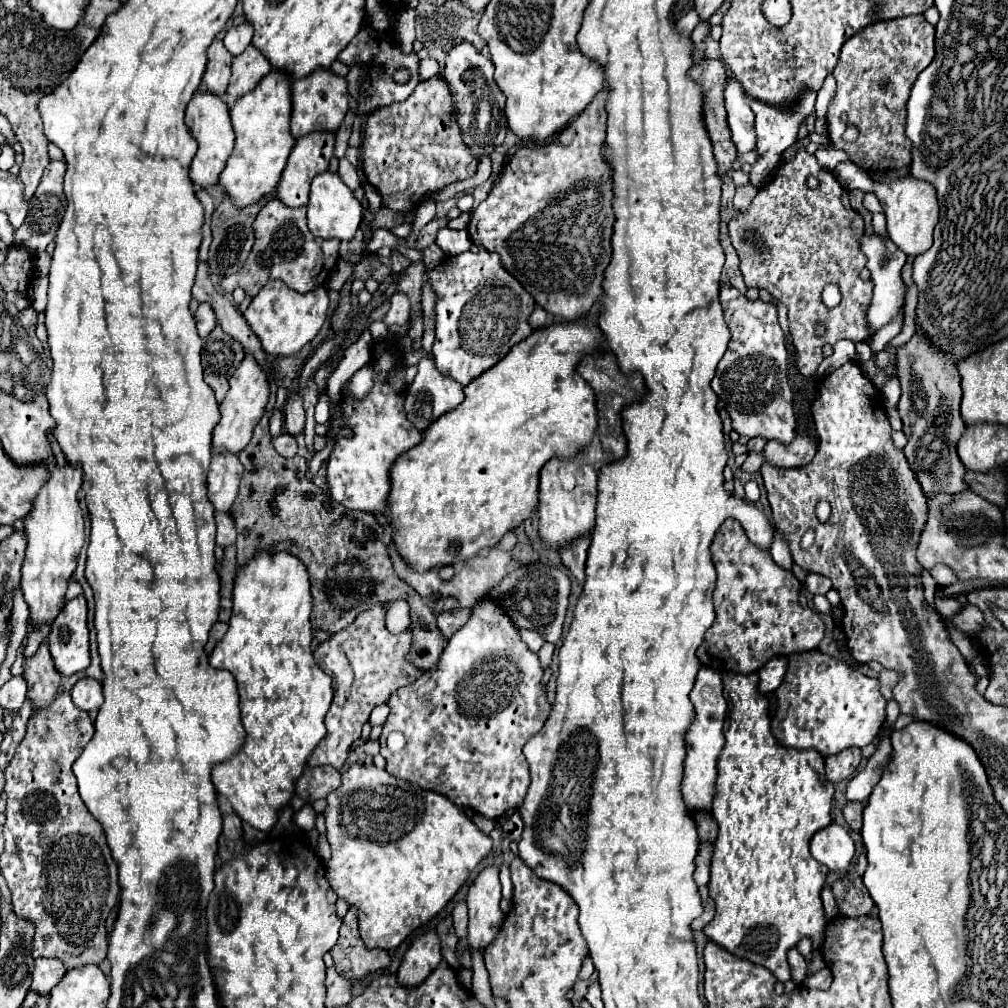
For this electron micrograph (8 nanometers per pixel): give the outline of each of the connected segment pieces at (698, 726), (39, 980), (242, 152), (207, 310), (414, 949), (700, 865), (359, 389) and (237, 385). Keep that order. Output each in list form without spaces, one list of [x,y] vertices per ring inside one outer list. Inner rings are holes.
[[[700,668],[696,676],[696,684],[690,692],[690,700],[694,706],[694,720],[686,730],[686,758],[684,758],[684,778],[682,778],[682,796],[686,806],[694,810],[712,810],[714,798],[714,782],[716,782],[716,762],[724,746],[724,714],[726,700],[722,696],[722,676],[712,668]]]
[[[38,958],[34,964],[34,972],[32,972],[32,988],[36,994],[48,996],[50,990],[58,984],[58,980],[62,980],[62,976],[66,974],[66,968],[62,962],[54,960],[54,958]]]
[[[272,70],[260,80],[254,90],[238,98],[230,110],[232,126],[236,132],[236,146],[226,162],[226,168],[220,174],[218,184],[238,208],[256,204],[280,182],[288,154],[294,146],[294,138],[290,134],[290,84],[292,82],[286,78],[286,74],[282,74],[280,70]]]
[[[200,304],[196,314],[194,314],[194,318],[196,318],[196,330],[198,330],[200,338],[206,338],[214,330],[214,326],[216,326],[214,310],[210,308],[210,304]]]
[[[426,932],[410,944],[404,960],[398,968],[398,980],[404,986],[416,986],[426,980],[426,976],[442,962],[440,938],[436,932]]]
[[[702,844],[698,850],[698,858],[696,858],[696,872],[694,872],[694,880],[698,886],[706,886],[708,884],[708,874],[710,874],[710,860],[712,860],[712,848],[710,844]]]
[[[366,364],[364,368],[360,368],[354,376],[352,376],[352,380],[350,380],[350,384],[348,384],[348,392],[350,394],[354,394],[356,398],[364,398],[368,392],[370,392],[370,388],[372,388],[372,368],[370,368],[370,364]]]
[[[246,356],[242,364],[236,368],[236,372],[230,378],[230,388],[226,392],[226,398],[220,404],[220,422],[214,428],[214,438],[212,438],[212,448],[214,452],[230,452],[238,454],[252,438],[252,430],[258,424],[258,420],[264,414],[264,408],[270,398],[270,382],[266,382],[266,372],[254,362],[254,358]]]

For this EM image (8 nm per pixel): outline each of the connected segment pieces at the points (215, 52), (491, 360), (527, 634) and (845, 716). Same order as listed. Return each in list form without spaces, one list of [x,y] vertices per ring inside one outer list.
[[[216,38],[208,48],[208,66],[204,72],[204,84],[212,94],[226,96],[230,80],[230,64],[232,64],[230,52],[224,48],[222,40]]]
[[[480,250],[476,254],[464,252],[444,258],[444,262],[430,272],[424,272],[424,262],[410,264],[398,282],[398,290],[410,296],[412,308],[420,306],[420,290],[424,280],[430,280],[438,296],[436,342],[432,348],[436,368],[462,386],[470,384],[482,372],[498,364],[512,346],[532,334],[528,316],[534,310],[534,298],[514,276],[506,272],[498,254],[488,250]]]
[[[520,630],[520,638],[526,642],[526,646],[532,650],[532,652],[538,652],[544,644],[542,636],[538,632],[532,632],[532,630]]]
[[[820,650],[788,656],[788,670],[776,690],[776,712],[772,718],[772,734],[780,744],[796,750],[812,748],[822,752],[822,756],[832,756],[852,746],[868,746],[878,736],[884,720],[886,698],[880,694],[876,678]]]

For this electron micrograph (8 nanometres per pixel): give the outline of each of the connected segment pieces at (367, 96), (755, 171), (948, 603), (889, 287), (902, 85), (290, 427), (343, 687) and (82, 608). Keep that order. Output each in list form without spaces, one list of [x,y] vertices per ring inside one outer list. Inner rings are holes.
[[[364,20],[364,26],[362,30],[356,34],[356,38],[338,54],[338,60],[346,66],[360,66],[362,68],[362,84],[360,84],[360,96],[358,96],[358,114],[370,114],[374,112],[376,108],[382,108],[382,106],[390,106],[394,102],[402,102],[406,100],[414,88],[418,86],[420,82],[420,76],[418,76],[418,66],[420,66],[420,56],[410,52],[410,54],[402,54],[400,52],[400,44],[394,36],[394,30],[376,30],[372,28],[366,20]],[[400,66],[406,66],[412,74],[412,78],[406,82],[406,84],[396,84],[392,80],[392,74],[396,68]]]
[[[814,92],[802,94],[802,100],[798,102],[798,106],[792,106],[792,108],[776,108],[776,106],[758,102],[756,98],[750,98],[750,106],[756,114],[756,148],[754,150],[758,152],[758,160],[752,164],[752,170],[750,170],[750,184],[754,188],[762,188],[766,182],[770,182],[770,174],[774,174],[774,170],[778,168],[782,152],[796,142],[798,128],[804,122],[804,118],[814,113],[815,102]]]
[[[936,594],[936,608],[938,608],[938,612],[940,612],[942,616],[952,618],[956,612],[958,612],[958,614],[962,612],[964,604],[962,604],[962,602],[958,602],[956,598],[946,598],[946,596]]]
[[[862,234],[860,236],[860,246],[862,246],[862,254],[868,258],[866,268],[872,274],[874,280],[874,298],[872,304],[868,308],[868,324],[872,330],[880,330],[884,324],[888,324],[904,306],[904,294],[906,294],[906,286],[900,278],[900,270],[906,264],[906,254],[902,254],[902,250],[898,250],[894,246],[894,242],[890,242],[890,238],[880,238],[876,234]]]
[[[906,16],[896,18],[890,22],[876,22],[866,26],[866,30],[860,30],[854,34],[854,38],[848,38],[842,46],[838,64],[834,68],[834,78],[838,82],[838,92],[834,100],[830,102],[826,124],[828,124],[828,136],[836,148],[842,148],[850,154],[852,162],[858,164],[864,170],[874,172],[886,172],[886,170],[898,170],[910,164],[912,160],[912,142],[906,138],[906,98],[910,96],[910,90],[918,78],[918,74],[934,60],[936,48],[934,48],[934,26],[926,22],[924,16]],[[888,80],[888,86],[882,88],[880,84]],[[848,124],[854,124],[858,128],[858,138],[854,142],[846,142],[842,138]]]
[[[296,392],[288,398],[284,406],[284,424],[288,434],[300,434],[304,430],[304,408],[302,408],[302,396]]]
[[[376,604],[368,612],[362,612],[348,628],[336,632],[330,640],[322,642],[316,652],[316,664],[332,678],[334,700],[326,714],[326,736],[316,746],[316,750],[308,758],[308,766],[334,766],[342,768],[348,758],[350,746],[354,740],[360,738],[362,726],[368,722],[370,712],[388,702],[390,694],[416,678],[424,672],[414,668],[406,662],[406,654],[410,650],[412,634],[410,630],[402,634],[390,634],[384,626],[384,606]]]
[[[76,596],[74,600],[66,602],[58,618],[52,622],[48,646],[56,670],[64,676],[78,674],[90,666],[86,614],[86,600]]]

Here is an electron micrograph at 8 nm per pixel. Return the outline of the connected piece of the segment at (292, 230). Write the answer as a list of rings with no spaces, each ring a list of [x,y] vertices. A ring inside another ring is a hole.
[[[276,198],[262,206],[252,224],[252,230],[256,236],[252,252],[236,274],[222,278],[220,288],[224,292],[244,288],[246,296],[254,298],[268,280],[282,280],[296,292],[306,294],[328,282],[336,260],[340,258],[338,246],[332,246],[324,238],[314,238],[310,234],[306,226],[306,208],[288,208]]]

